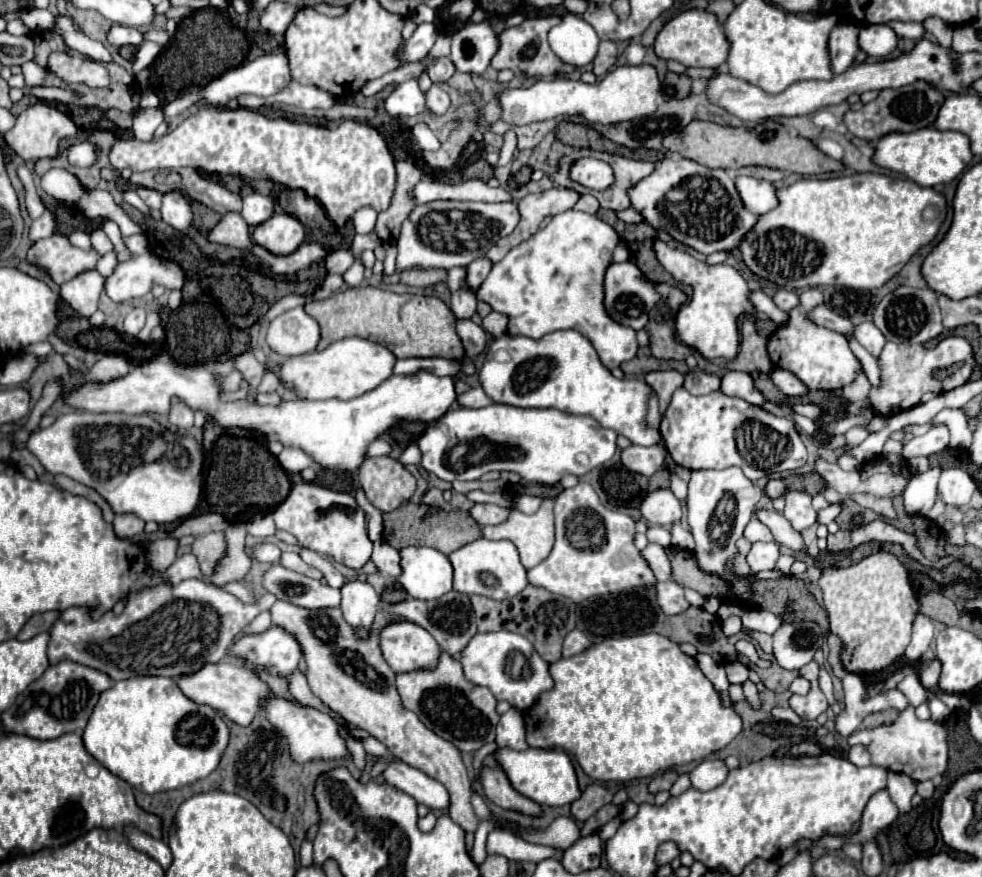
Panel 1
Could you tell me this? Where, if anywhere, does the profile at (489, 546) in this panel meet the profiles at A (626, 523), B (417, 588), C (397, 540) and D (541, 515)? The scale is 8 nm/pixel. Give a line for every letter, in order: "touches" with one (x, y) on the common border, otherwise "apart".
A: touches (526, 577)
B: touches (452, 571)
C: touches (464, 544)
D: touches (513, 544)

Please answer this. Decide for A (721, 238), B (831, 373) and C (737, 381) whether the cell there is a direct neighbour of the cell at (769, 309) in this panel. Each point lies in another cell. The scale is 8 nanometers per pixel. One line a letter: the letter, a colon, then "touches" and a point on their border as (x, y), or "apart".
A: apart
B: touches (785, 321)
C: apart

